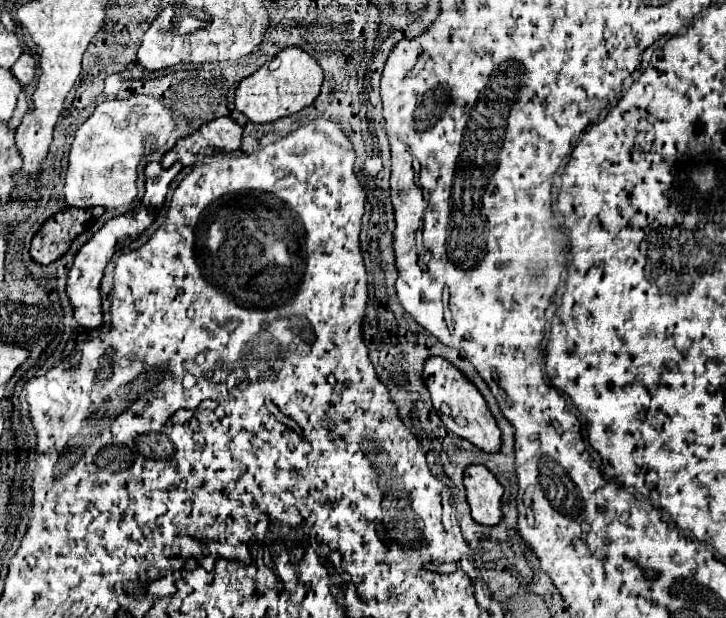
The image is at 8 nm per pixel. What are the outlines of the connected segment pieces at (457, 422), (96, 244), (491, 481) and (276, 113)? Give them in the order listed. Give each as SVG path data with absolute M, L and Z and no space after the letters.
M430 357L424 367L424 383L432 395L432 403L434 403L436 411L440 411L442 405L446 405L450 409L450 415L442 417L442 421L452 433L456 433L462 439L468 439L472 445L480 447L486 453L498 451L498 447L502 443L502 439L500 439L502 431L500 431L494 415L490 413L484 397L480 395L480 391L470 383L470 379L466 379L462 375L462 371L458 371L458 367L454 367L450 361L446 361L442 357Z
M150 163L146 167L146 193L144 193L144 199L142 203L130 211L130 213L124 213L120 217L114 217L110 219L76 255L74 259L74 265L68 273L68 297L74 305L74 315L76 315L76 321L80 327L84 329L98 329L102 325L102 295L100 295L100 281L102 281L102 275L104 275L104 269L110 261L110 257L120 251L122 247L128 247L136 237L140 237L140 233L144 229L150 227L150 223L156 219L158 211L162 209L164 205L164 199L166 199L166 193L168 193L168 185L172 183L172 179L180 173L182 169L182 163L174 163L170 169L164 169L160 163Z
M470 465L464 473L464 487L472 509L472 519L480 525L494 527L502 517L504 487L484 465Z
M288 47L274 61L260 67L252 77L244 79L236 89L236 109L254 123L270 123L312 105L320 93L322 69L314 57L300 47Z

